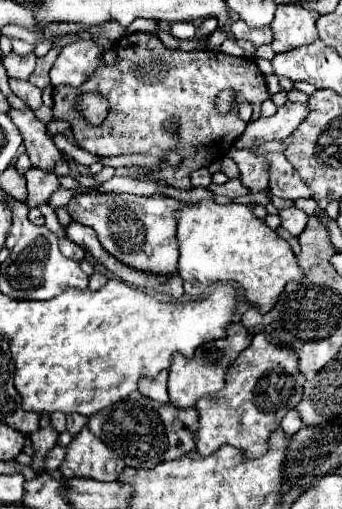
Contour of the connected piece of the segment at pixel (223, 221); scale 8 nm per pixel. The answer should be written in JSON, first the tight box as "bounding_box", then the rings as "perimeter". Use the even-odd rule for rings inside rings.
{"bounding_box":[174,199,302,313],"perimeter":[[[202,199],[198,203],[182,203],[174,217],[178,223],[176,237],[180,251],[178,275],[190,297],[202,295],[214,283],[232,281],[244,289],[250,303],[260,305],[262,313],[266,313],[288,281],[302,279],[302,269],[290,243],[258,219],[248,205],[218,205],[214,199]]]}

